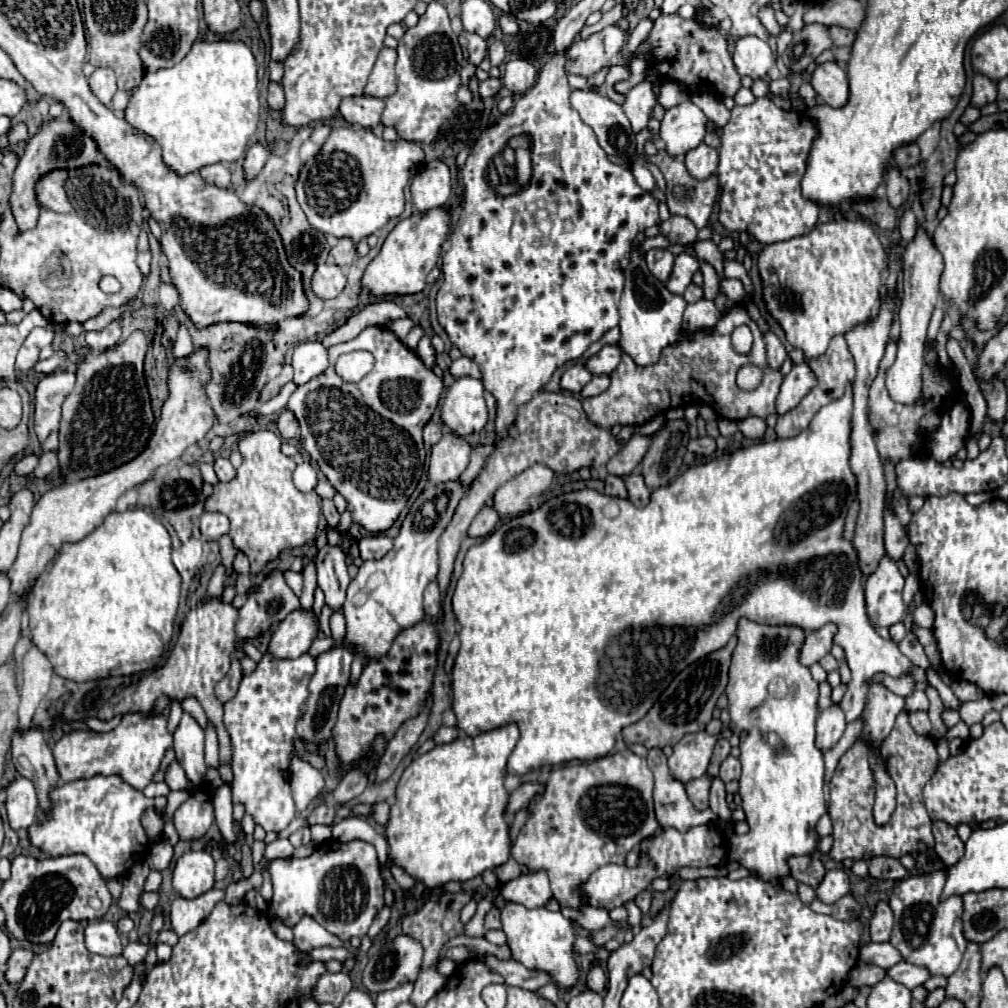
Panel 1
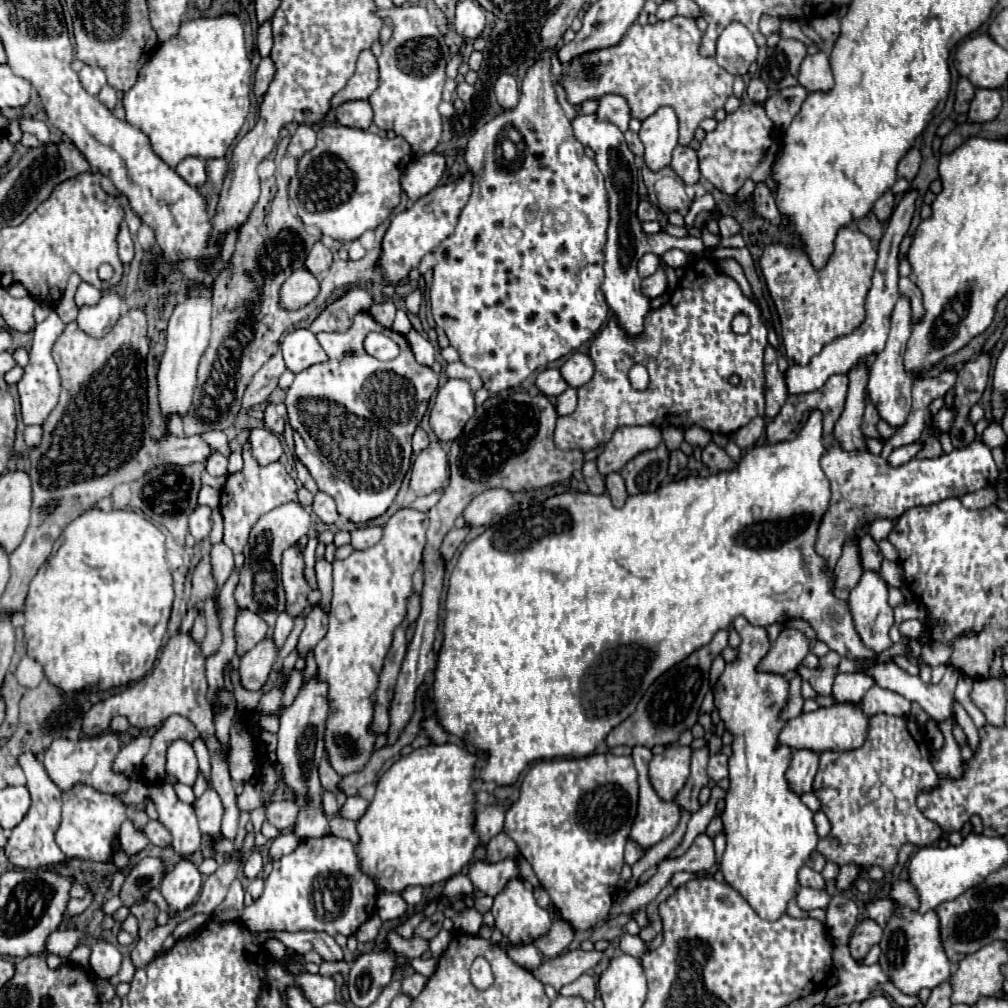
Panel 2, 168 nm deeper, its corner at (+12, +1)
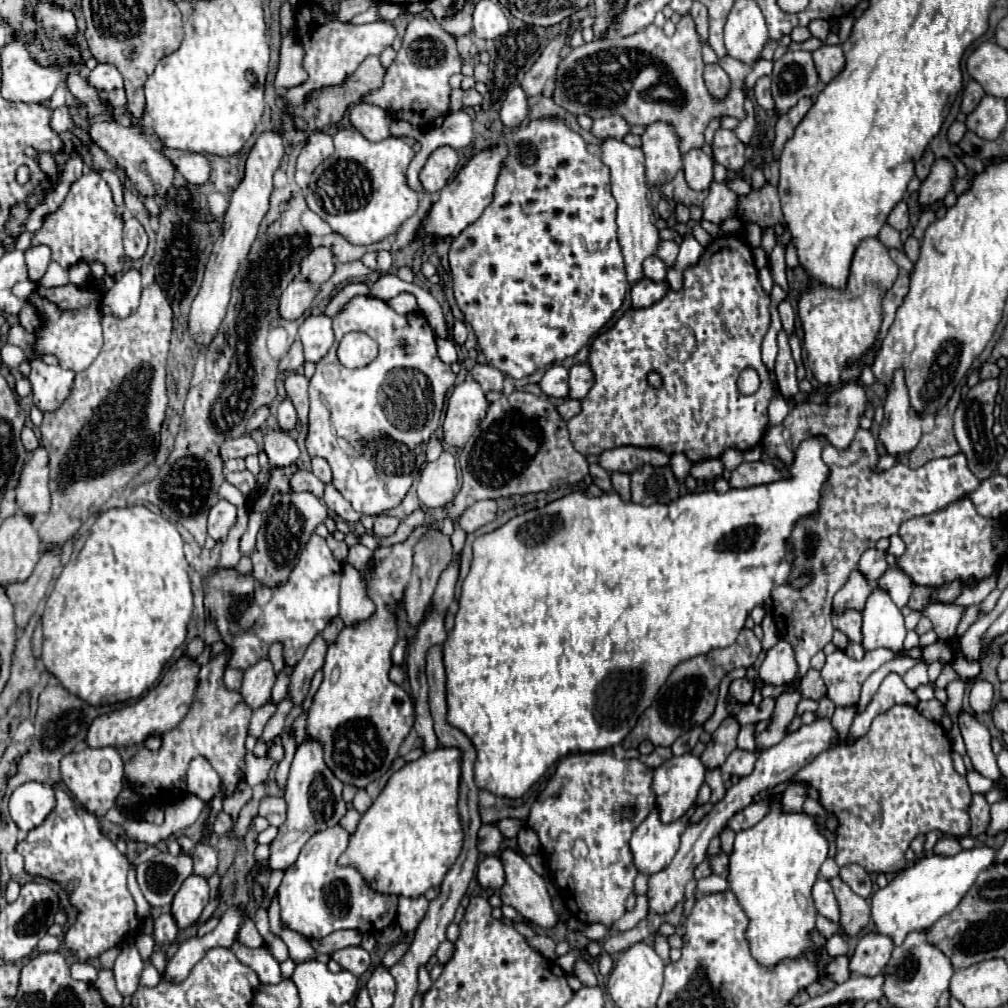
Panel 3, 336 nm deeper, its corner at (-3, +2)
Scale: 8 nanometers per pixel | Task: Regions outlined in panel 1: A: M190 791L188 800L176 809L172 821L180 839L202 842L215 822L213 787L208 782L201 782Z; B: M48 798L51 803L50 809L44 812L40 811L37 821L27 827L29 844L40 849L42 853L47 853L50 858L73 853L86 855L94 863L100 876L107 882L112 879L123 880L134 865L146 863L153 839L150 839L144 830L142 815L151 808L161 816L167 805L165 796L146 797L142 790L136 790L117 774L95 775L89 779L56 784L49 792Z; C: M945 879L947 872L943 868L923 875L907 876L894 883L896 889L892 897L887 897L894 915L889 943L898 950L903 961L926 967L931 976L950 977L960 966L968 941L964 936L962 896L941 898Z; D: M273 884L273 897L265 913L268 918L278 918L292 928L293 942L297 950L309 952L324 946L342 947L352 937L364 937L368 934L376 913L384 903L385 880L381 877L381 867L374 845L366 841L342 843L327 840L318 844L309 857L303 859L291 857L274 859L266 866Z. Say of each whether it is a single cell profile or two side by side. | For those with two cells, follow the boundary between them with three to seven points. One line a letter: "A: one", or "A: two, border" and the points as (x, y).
A: one
B: one
C: one
D: two, border (292, 928), (304, 915), (308, 915), (328, 931), (335, 934), (344, 943)

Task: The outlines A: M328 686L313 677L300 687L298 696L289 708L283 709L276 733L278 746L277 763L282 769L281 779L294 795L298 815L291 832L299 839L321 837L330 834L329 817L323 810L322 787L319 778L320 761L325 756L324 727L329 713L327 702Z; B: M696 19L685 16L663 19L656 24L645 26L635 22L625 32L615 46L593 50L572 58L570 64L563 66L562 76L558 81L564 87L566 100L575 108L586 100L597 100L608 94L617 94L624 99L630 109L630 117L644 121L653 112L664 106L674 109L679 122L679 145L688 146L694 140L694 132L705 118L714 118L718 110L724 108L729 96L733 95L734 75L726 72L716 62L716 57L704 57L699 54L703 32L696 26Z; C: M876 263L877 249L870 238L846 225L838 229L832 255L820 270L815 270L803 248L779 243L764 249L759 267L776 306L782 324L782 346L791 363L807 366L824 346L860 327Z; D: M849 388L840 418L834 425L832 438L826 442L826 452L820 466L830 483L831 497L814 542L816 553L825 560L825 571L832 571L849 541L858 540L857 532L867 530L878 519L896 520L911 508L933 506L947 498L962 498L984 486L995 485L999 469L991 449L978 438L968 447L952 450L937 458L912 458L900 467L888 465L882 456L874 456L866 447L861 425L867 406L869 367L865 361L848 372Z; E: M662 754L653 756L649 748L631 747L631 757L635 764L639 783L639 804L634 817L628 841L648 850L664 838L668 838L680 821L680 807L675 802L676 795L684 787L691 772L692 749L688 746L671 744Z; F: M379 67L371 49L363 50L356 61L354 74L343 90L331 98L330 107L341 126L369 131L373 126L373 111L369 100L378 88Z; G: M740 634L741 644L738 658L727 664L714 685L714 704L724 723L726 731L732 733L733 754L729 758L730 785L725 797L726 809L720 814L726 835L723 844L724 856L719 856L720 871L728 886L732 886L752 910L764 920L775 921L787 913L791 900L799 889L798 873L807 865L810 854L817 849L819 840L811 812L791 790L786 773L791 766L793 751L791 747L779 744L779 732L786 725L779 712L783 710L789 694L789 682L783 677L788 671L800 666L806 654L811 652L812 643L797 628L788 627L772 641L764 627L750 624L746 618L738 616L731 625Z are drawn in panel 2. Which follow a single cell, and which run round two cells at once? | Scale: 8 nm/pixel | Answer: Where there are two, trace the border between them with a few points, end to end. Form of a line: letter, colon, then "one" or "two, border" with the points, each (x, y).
A: one
B: one
C: one
D: two, border (832, 438), (845, 449), (866, 449)
E: two, border (653, 756), (647, 765), (647, 777), (651, 787), (661, 798), (667, 801), (674, 801)
F: two, border (366, 101), (364, 99), (352, 99), (344, 101), (334, 109)
G: two, border (771, 642), (757, 668), (763, 672), (783, 675)

